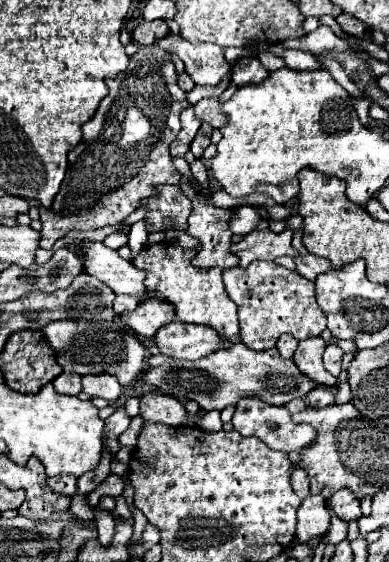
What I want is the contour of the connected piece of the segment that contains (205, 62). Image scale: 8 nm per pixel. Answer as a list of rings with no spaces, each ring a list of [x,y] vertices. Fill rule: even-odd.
[[[167,34],[161,38],[159,46],[183,60],[185,72],[195,84],[217,86],[231,72],[231,64],[225,60],[223,48],[217,44],[193,44],[179,34]]]

